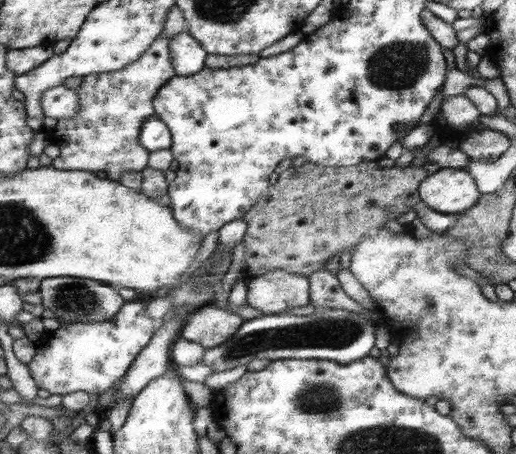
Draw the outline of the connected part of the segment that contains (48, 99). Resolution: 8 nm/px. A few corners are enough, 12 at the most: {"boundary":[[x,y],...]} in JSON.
{"boundary":[[65,85],[41,98],[45,116],[57,122],[81,110],[78,94]]}

